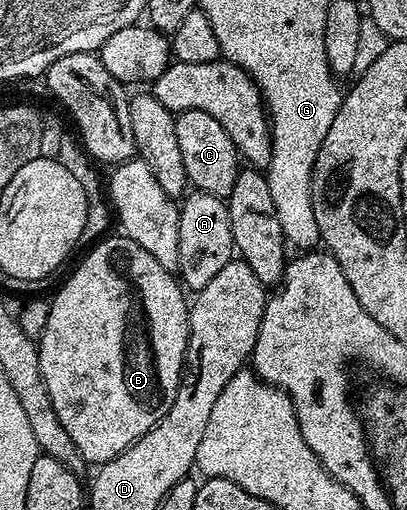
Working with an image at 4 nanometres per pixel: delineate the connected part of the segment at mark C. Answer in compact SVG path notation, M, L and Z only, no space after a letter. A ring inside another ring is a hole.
M187 109L175 118L177 127L177 144L181 151L181 159L185 163L185 175L192 190L217 195L221 198L231 196L237 183L237 175L241 168L238 147L229 139L229 131L213 119L213 115L205 115L205 111Z

